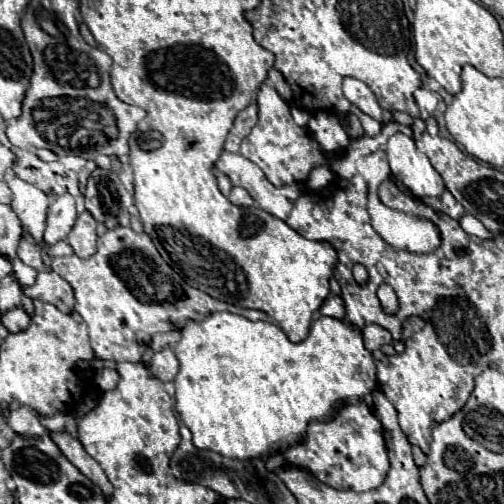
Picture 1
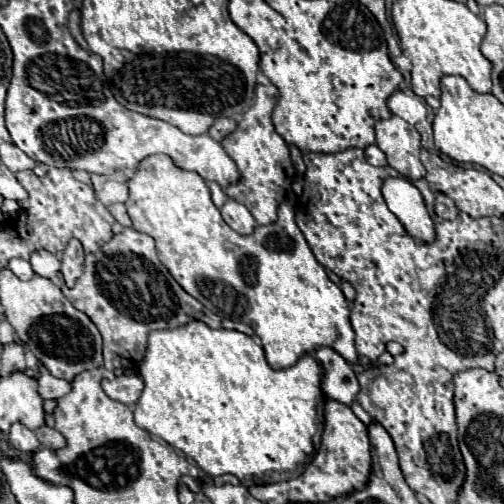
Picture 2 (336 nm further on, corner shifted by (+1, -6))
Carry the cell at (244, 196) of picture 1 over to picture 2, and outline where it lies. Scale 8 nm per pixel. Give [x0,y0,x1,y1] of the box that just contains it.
[220,198,256,234]

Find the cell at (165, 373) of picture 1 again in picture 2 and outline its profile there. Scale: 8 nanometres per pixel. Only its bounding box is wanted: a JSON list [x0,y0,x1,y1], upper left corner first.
[102,374,144,406]

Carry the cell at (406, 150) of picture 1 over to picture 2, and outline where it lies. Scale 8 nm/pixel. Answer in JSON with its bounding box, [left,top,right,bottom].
[376,116,426,180]

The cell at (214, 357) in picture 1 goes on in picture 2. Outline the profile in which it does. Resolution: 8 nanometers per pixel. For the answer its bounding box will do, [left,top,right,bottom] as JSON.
[134,322,324,484]

